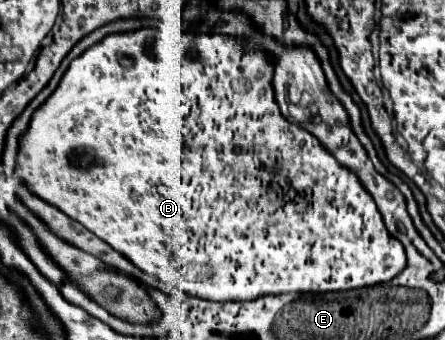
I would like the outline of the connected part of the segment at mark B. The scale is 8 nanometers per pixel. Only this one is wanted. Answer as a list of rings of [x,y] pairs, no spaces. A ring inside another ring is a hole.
[[[148,27],[144,29],[144,37],[136,41],[136,33],[110,33],[90,49],[86,49],[64,73],[60,85],[56,91],[34,111],[32,121],[26,129],[26,133],[18,139],[18,155],[16,155],[16,177],[22,179],[22,183],[40,197],[42,201],[58,207],[62,213],[72,217],[84,227],[90,227],[90,231],[100,237],[106,243],[112,243],[112,249],[122,253],[128,261],[132,261],[136,267],[140,267],[144,273],[158,277],[162,283],[174,285],[180,291],[200,297],[206,301],[250,301],[264,295],[282,295],[282,293],[328,293],[328,291],[348,291],[348,289],[360,289],[376,283],[384,283],[394,279],[406,269],[406,251],[404,245],[392,237],[382,221],[382,215],[372,201],[372,195],[364,189],[358,175],[344,167],[312,133],[308,133],[304,127],[290,123],[276,103],[274,93],[274,71],[276,71],[276,57],[260,47],[250,47],[248,37],[232,37],[226,33],[194,33],[188,31],[186,39],[182,41],[180,49],[170,53],[170,49],[154,49],[148,53]],[[274,159],[282,161],[284,175],[292,179],[294,187],[300,193],[306,193],[310,197],[312,193],[312,205],[300,201],[294,197],[294,193],[288,193],[284,197],[282,207],[276,207],[270,203],[266,195],[266,185],[274,183],[276,187],[284,187],[284,181],[270,179],[264,171],[260,171],[260,165],[268,165]]]

